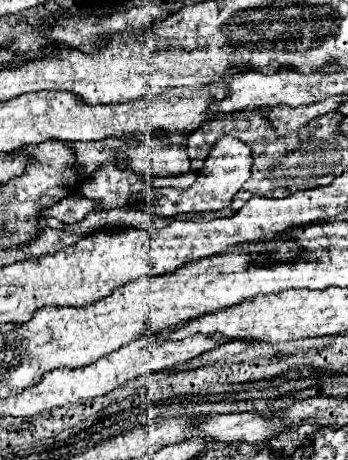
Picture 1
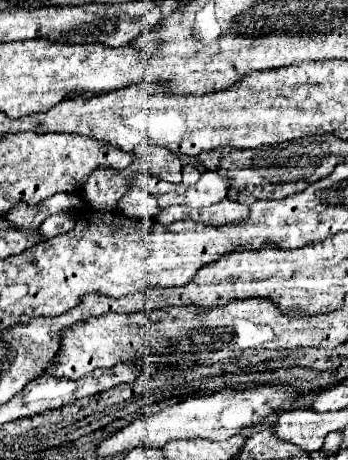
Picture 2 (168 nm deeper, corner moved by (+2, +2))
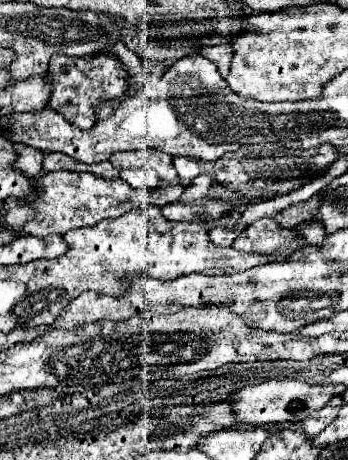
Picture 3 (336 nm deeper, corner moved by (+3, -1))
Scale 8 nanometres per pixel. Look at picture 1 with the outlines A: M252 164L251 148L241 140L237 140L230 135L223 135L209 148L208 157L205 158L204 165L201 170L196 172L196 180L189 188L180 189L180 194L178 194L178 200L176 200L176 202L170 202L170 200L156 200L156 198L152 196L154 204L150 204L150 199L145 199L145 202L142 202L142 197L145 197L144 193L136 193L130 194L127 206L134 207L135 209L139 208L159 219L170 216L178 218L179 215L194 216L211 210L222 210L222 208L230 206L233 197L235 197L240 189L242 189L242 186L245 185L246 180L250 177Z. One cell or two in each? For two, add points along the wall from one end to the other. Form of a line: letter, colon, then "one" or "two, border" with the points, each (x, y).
A: one

